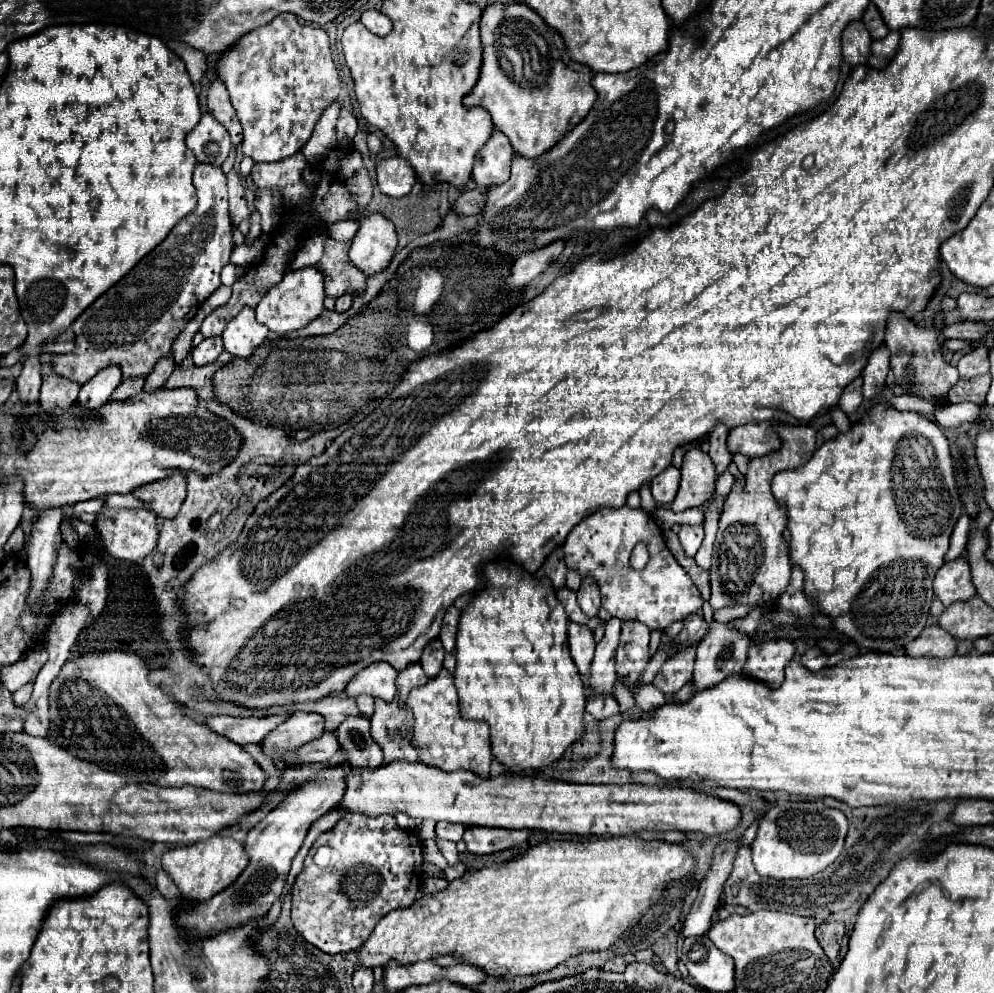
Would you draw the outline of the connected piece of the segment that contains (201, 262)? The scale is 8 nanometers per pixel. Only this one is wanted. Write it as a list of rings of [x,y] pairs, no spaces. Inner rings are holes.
[[[201,162],[201,164],[197,164],[195,166],[195,172],[193,172],[193,184],[195,184],[195,188],[197,188],[197,208],[181,222],[181,224],[187,224],[185,228],[181,228],[181,226],[177,226],[153,252],[149,252],[125,278],[121,278],[121,282],[117,282],[113,288],[109,288],[105,294],[101,294],[93,304],[91,304],[91,308],[87,308],[77,320],[75,320],[75,326],[73,326],[73,332],[75,332],[75,342],[77,342],[77,348],[71,352],[71,354],[63,354],[63,356],[55,356],[53,358],[53,366],[55,366],[55,372],[59,374],[59,376],[63,376],[63,378],[69,378],[69,380],[73,380],[73,382],[77,382],[77,384],[85,384],[89,378],[93,378],[101,368],[105,368],[105,364],[121,364],[123,366],[123,374],[125,376],[147,376],[151,370],[153,370],[153,366],[155,366],[155,362],[163,356],[163,354],[169,354],[169,350],[171,350],[171,342],[173,342],[173,338],[185,328],[185,324],[197,314],[197,310],[199,310],[199,306],[221,286],[221,278],[219,278],[219,274],[221,274],[221,268],[229,262],[229,256],[231,256],[231,250],[233,250],[233,226],[231,226],[231,218],[229,218],[229,202],[227,202],[227,174],[221,170],[221,166],[215,166],[215,164],[205,164],[205,162]]]

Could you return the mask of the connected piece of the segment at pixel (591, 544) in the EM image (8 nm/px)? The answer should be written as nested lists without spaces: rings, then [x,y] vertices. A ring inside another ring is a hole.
[[[601,508],[597,512],[593,512],[591,516],[583,518],[567,536],[565,544],[563,544],[563,552],[565,552],[565,562],[569,568],[579,570],[581,576],[593,576],[601,588],[601,600],[603,600],[603,608],[621,618],[621,620],[639,620],[643,624],[647,624],[651,630],[665,630],[669,624],[673,624],[675,620],[683,620],[689,614],[697,612],[703,604],[703,598],[697,590],[697,586],[693,584],[693,580],[689,578],[689,574],[677,564],[677,560],[673,558],[673,554],[667,550],[665,546],[665,538],[661,528],[657,526],[657,522],[653,520],[653,516],[649,512],[645,512],[643,508]],[[637,542],[643,542],[649,550],[649,562],[641,572],[635,572],[629,564],[631,552],[637,546]]]

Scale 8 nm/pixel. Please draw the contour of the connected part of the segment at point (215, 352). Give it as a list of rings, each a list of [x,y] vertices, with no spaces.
[[[211,336],[211,338],[205,338],[199,346],[193,348],[191,358],[193,358],[193,362],[195,362],[197,366],[209,364],[209,362],[217,360],[217,356],[221,354],[221,350],[223,350],[221,338],[219,338],[219,336]]]

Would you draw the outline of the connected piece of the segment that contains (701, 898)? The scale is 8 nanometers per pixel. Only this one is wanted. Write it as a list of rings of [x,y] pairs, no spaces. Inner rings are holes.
[[[721,842],[717,846],[715,856],[713,856],[713,864],[711,864],[709,872],[705,874],[705,878],[701,880],[701,884],[697,888],[697,898],[691,906],[687,922],[679,932],[681,938],[701,936],[709,930],[713,914],[719,906],[719,898],[721,898],[721,892],[723,892],[723,882],[731,874],[735,852],[737,852],[737,842]]]

